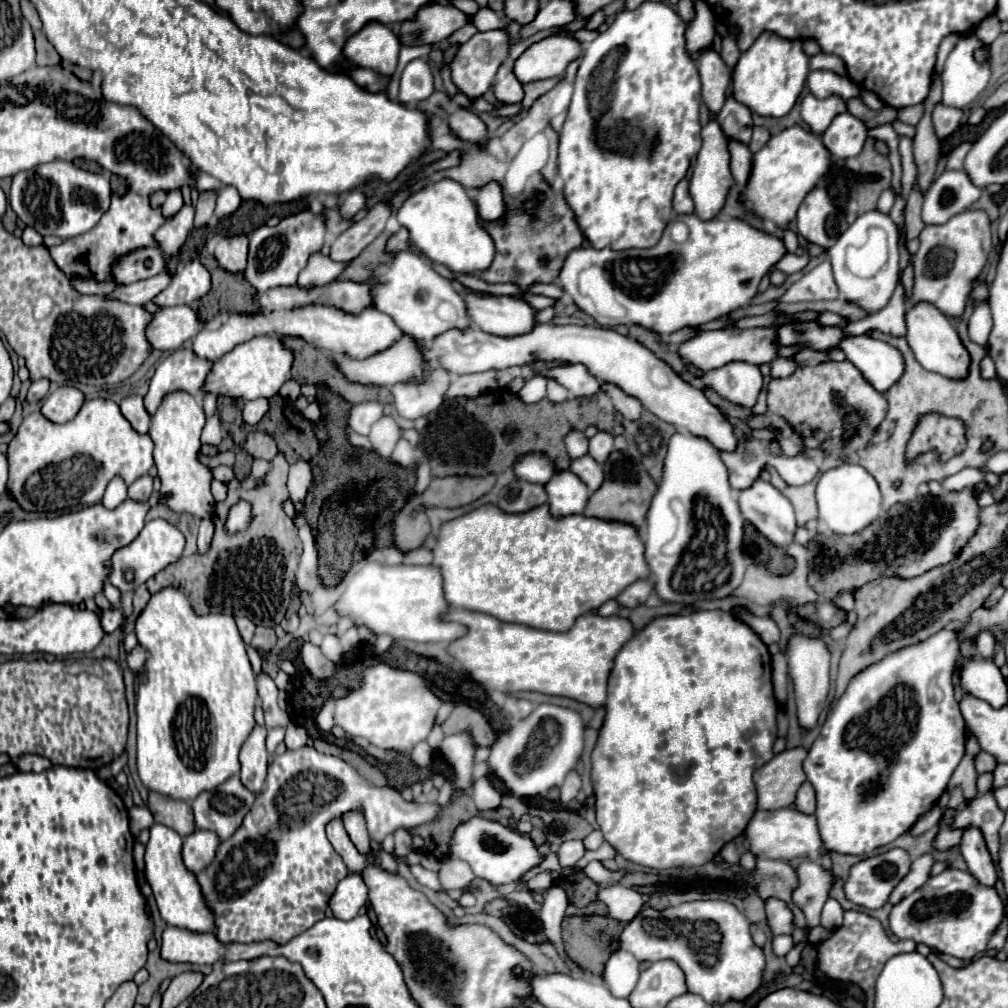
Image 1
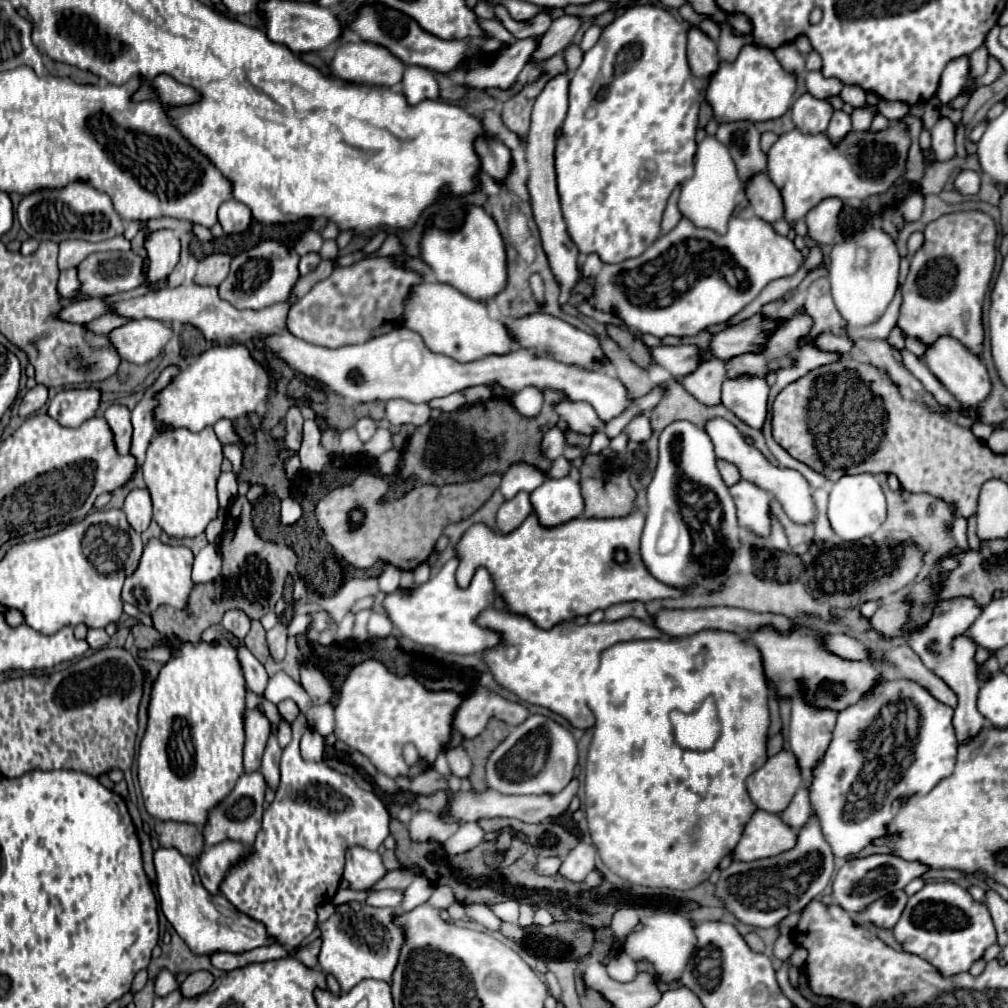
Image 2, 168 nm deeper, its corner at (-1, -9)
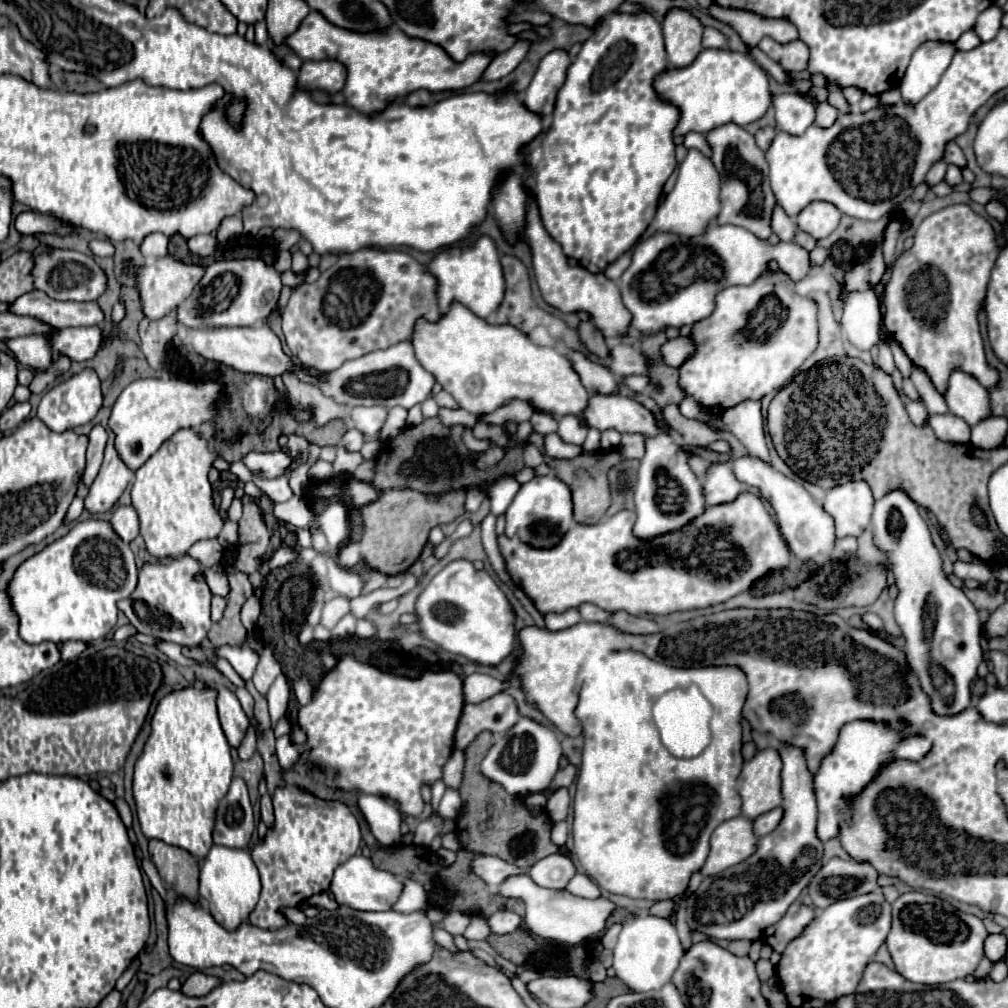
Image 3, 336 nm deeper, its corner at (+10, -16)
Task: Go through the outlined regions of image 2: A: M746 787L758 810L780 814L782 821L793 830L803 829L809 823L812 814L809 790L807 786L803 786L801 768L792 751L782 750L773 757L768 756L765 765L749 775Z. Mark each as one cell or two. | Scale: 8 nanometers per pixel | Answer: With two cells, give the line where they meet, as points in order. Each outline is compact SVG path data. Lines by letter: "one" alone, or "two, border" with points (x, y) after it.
A: two, border (803, 786), (794, 793), (788, 805), (780, 814)

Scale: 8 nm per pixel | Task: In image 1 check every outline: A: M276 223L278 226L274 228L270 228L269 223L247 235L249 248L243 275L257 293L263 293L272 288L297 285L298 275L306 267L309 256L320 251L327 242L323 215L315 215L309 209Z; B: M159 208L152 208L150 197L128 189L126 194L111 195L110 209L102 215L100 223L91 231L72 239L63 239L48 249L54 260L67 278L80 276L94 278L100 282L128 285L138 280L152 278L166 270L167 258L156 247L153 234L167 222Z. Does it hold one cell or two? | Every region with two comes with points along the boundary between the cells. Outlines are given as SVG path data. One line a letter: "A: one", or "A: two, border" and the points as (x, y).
A: one
B: two, border (154, 247), (142, 246), (121, 255), (109, 269), (111, 280)

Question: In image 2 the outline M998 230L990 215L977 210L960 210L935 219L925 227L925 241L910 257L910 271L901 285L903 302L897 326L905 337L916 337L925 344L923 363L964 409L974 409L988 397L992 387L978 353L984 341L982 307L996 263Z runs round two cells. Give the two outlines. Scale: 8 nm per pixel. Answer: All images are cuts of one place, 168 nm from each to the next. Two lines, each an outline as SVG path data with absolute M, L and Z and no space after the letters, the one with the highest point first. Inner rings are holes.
M977 210L945 214L925 227L925 241L910 257L910 271L901 285L903 302L897 326L902 329L905 337L916 337L926 346L933 344L939 337L948 336L961 341L972 353L978 354L982 350L982 307L996 263L998 230L990 215Z
M948 336L937 338L933 344L926 345L922 361L964 409L974 409L988 397L991 391L992 385L985 364L978 354L966 349L958 339Z

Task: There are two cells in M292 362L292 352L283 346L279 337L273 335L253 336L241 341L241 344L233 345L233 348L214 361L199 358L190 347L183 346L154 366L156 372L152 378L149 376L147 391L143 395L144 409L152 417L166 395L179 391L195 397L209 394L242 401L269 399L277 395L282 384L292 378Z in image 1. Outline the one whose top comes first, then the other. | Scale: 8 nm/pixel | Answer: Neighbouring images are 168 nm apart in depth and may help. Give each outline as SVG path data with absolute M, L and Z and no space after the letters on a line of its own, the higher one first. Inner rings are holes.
M253 336L249 340L241 341L241 344L233 345L224 355L211 361L204 385L201 385L201 393L242 401L272 398L278 394L282 384L292 378L292 362L292 352L283 346L279 337Z
M188 346L176 349L160 364L154 366L154 376L148 378L148 387L143 395L145 412L152 417L163 403L166 395L172 392L188 392L200 397L201 385L211 368L211 361L199 358Z

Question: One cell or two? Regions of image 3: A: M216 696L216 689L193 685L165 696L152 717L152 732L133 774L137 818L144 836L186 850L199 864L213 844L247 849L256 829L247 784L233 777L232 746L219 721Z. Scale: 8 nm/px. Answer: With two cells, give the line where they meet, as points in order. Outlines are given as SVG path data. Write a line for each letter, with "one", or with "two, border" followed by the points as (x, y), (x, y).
A: two, border (233, 777), (229, 783), (229, 788), (216, 806), (212, 831), (213, 843)

